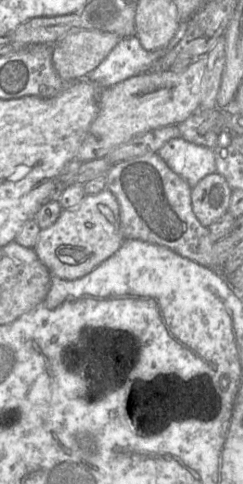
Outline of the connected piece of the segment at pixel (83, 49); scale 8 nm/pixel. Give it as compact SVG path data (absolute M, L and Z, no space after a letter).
M99 30L68 32L52 45L53 66L64 80L86 79L121 39Z

